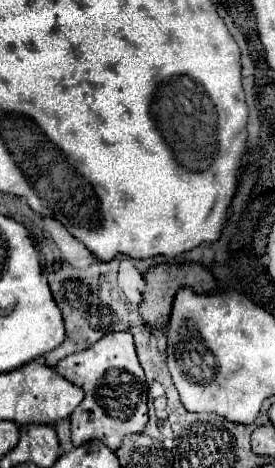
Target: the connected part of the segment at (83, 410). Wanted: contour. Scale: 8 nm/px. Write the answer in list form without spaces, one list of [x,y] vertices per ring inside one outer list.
[[[131,332],[107,334],[91,348],[63,358],[55,366],[55,370],[85,392],[83,402],[71,414],[73,446],[83,446],[91,440],[99,440],[115,452],[125,436],[141,434],[147,426],[147,384],[143,368],[135,354]]]

